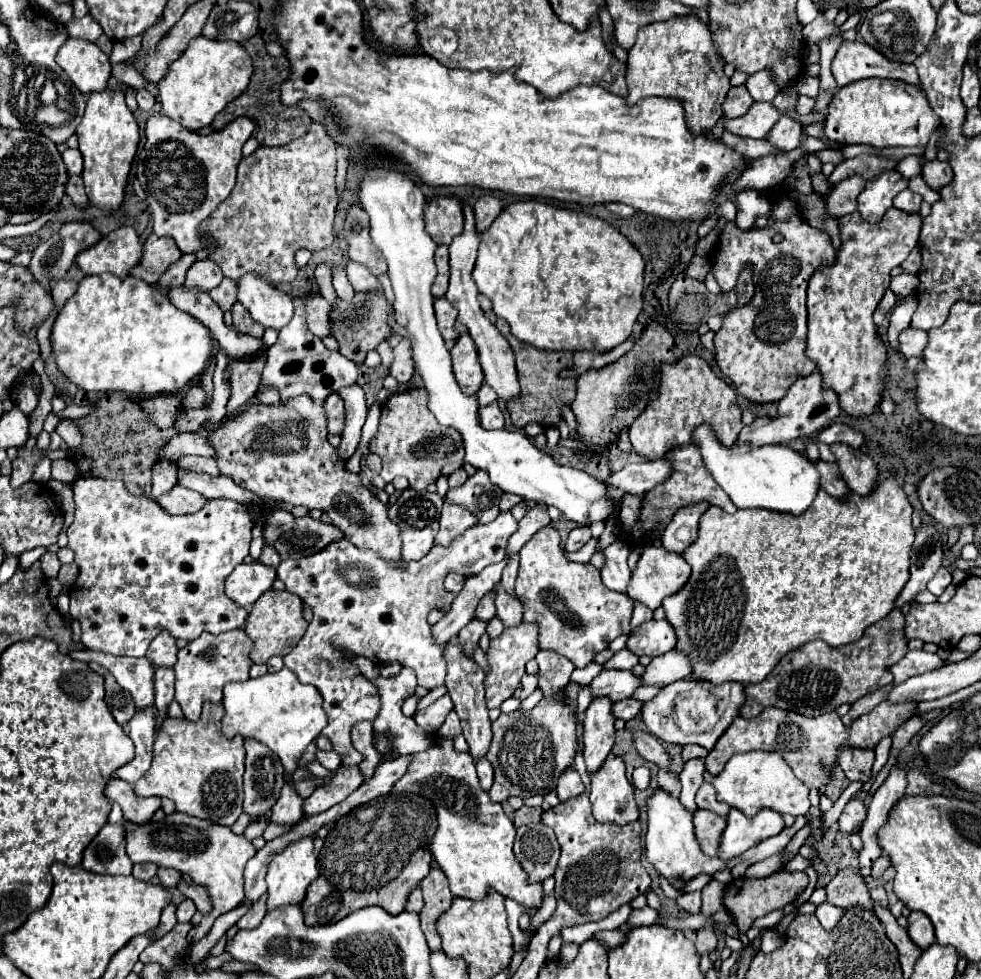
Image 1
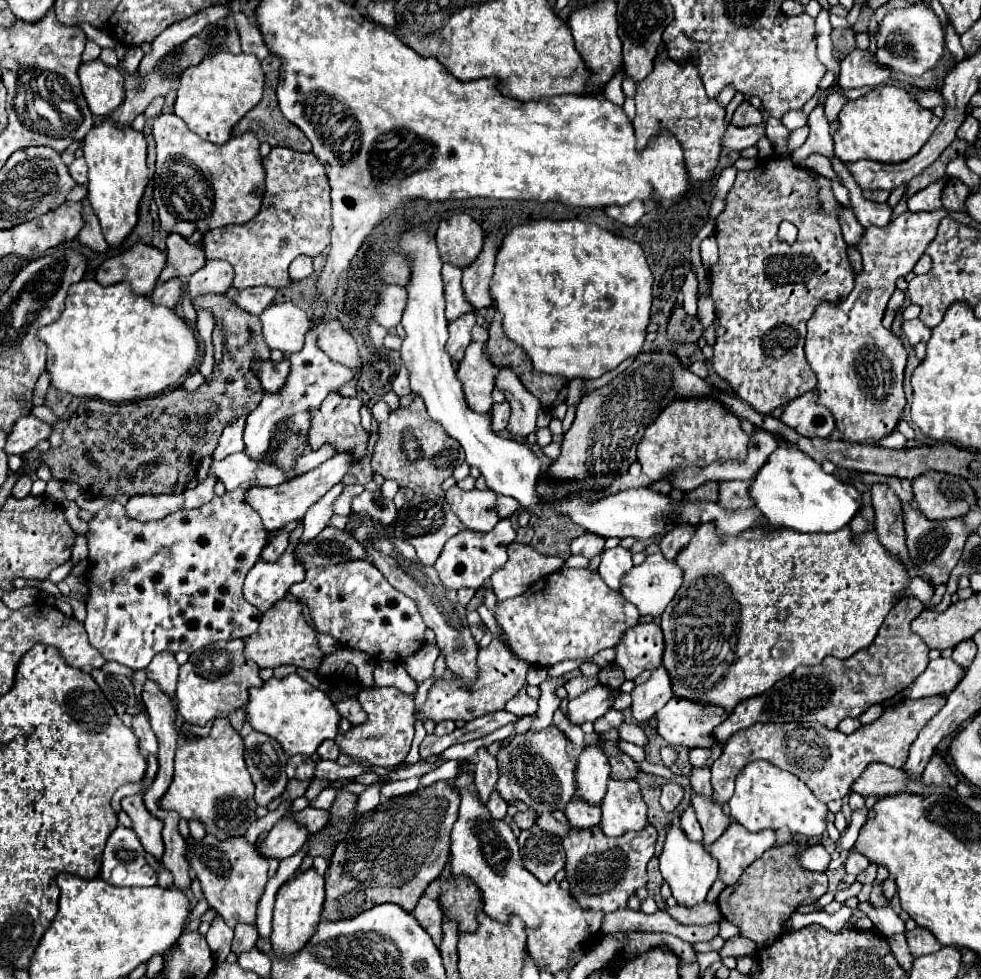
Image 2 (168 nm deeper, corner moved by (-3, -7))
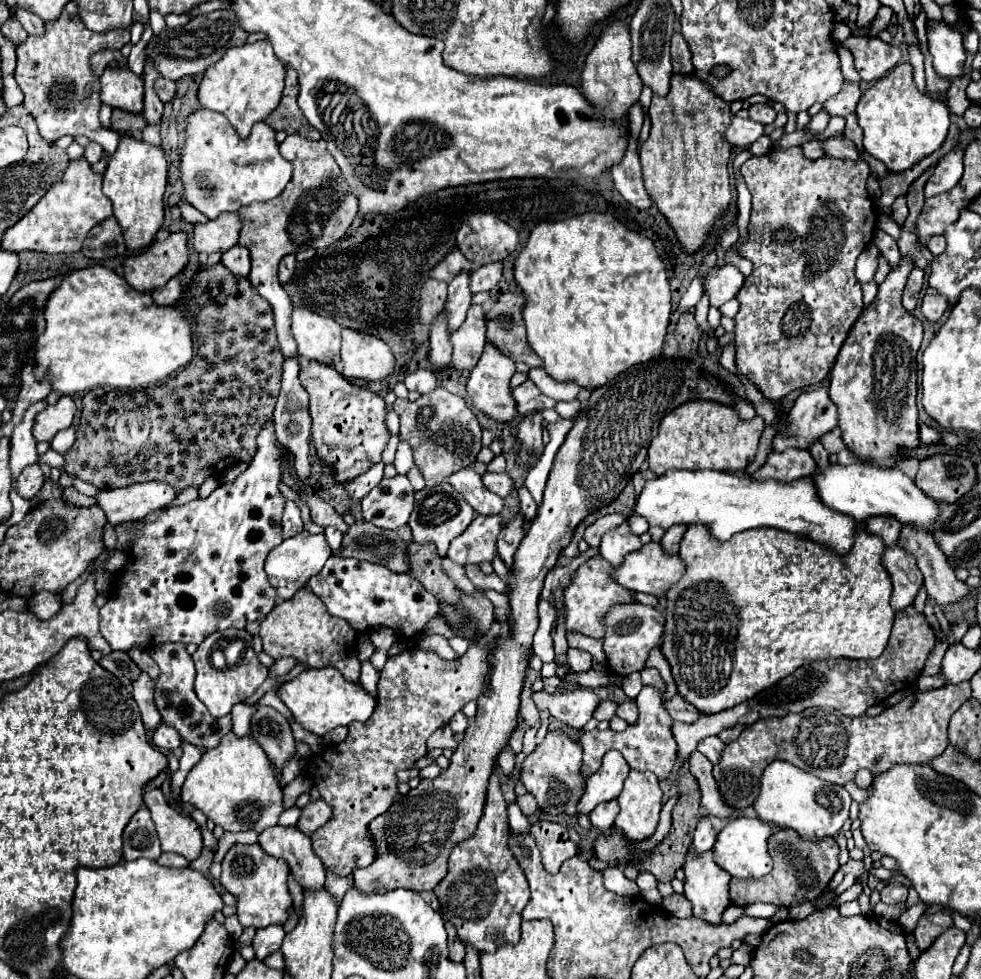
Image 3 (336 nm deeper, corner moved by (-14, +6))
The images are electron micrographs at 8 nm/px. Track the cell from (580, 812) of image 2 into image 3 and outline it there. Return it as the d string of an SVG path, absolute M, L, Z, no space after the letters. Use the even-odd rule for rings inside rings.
M613 800L613 802L603 802L603 804L599 804L599 806L591 812L589 818L591 818L591 822L593 822L595 828L607 832L607 830L613 828L617 814L619 814L619 804L617 804L617 800Z

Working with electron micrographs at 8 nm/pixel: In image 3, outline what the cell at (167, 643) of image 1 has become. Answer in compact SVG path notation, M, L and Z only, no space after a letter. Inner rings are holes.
M179 642L159 644L159 648L151 650L151 656L161 670L155 684L155 704L161 714L161 722L175 728L179 736L183 738L183 742L187 744L199 746L203 750L215 748L215 744L219 744L219 740L233 728L231 714L215 718L207 712L207 708L203 708L203 702L195 696L195 690L193 690L195 668L193 668L193 660L189 652L185 650L185 644L179 644Z

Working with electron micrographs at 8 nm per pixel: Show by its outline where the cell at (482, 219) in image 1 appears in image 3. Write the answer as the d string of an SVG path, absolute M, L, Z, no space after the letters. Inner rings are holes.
M493 262L473 270L471 274L471 292L489 292L501 280L501 262Z

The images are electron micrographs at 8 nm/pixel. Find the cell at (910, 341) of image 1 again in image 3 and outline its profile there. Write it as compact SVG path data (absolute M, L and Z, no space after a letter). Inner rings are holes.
M933 294L933 296L925 296L925 298L923 298L921 312L923 312L923 316L925 316L927 320L937 322L937 320L943 316L943 312L947 310L947 306L949 306L949 302L947 302L945 296Z

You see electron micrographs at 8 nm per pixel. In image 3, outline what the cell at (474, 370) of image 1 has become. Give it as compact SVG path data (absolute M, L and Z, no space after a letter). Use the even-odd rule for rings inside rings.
M487 344L485 350L483 350L481 360L477 362L477 366L473 368L473 372L471 372L469 380L467 380L467 392L469 392L471 400L473 400L475 410L487 414L489 418L493 418L497 422L505 422L505 424L513 422L519 416L519 412L515 408L515 400L511 400L509 382L511 382L513 374L515 374L515 362L511 358L503 356L491 344Z

